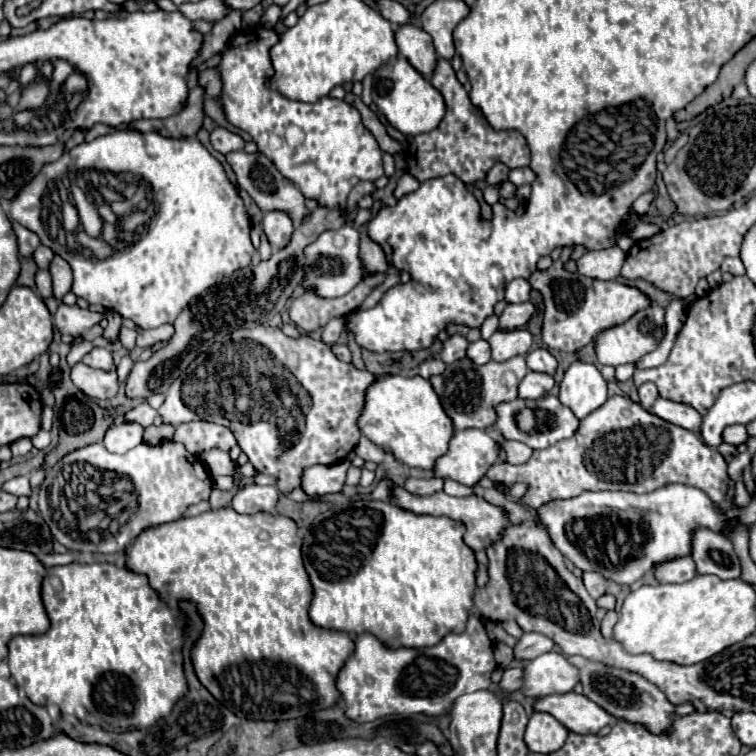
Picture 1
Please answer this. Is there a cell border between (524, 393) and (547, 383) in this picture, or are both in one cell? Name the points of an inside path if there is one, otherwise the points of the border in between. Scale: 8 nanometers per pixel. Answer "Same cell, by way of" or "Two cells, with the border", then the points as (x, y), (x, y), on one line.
Same cell, by way of (529, 379)

